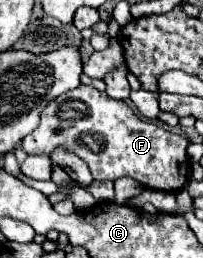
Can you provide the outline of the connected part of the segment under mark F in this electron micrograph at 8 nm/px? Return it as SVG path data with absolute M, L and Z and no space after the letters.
M83 83L53 99L43 109L39 127L19 143L27 155L47 157L53 149L63 147L89 165L93 179L117 181L131 177L147 189L161 191L177 191L187 183L187 145L187 137L133 115L125 101L111 99L107 93Z

